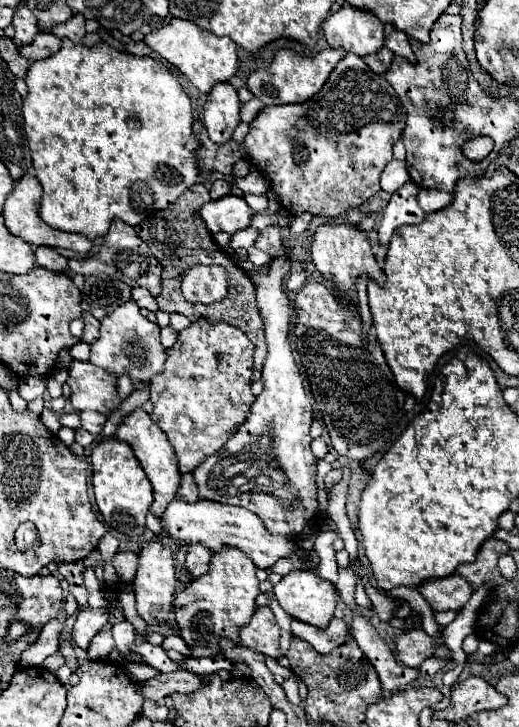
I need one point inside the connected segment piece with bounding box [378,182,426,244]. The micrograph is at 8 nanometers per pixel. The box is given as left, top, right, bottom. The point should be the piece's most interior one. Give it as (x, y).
(403, 209)

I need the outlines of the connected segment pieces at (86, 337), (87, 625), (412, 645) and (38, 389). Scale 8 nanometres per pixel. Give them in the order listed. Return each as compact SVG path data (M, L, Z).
M82 314L82 320L84 320L84 334L82 334L82 342L86 344L92 344L92 340L96 340L100 336L100 322L92 316L92 314Z
M88 608L76 614L76 624L72 628L72 640L78 648L86 650L90 640L100 632L100 628L108 622L106 608Z
M410 630L404 632L398 640L396 640L396 650L400 656L400 662L410 666L410 668L420 668L420 664L426 658L434 656L434 648L438 644L444 644L444 636L428 636L424 630Z
M44 376L22 378L18 390L20 390L20 394L22 394L24 400L34 400L34 398L38 398L38 396L44 394L44 390L46 390L46 378Z

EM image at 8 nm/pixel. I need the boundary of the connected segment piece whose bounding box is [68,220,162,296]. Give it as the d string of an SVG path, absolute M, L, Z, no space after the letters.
M112 220L110 230L104 236L104 244L98 248L96 254L90 254L90 256L80 258L80 260L76 260L76 258L68 260L68 268L74 274L82 274L82 276L88 276L88 274L108 274L108 276L114 276L114 280L122 280L122 282L130 284L132 288L144 286L154 296L162 294L162 278L160 278L162 266L160 266L160 262L150 252L148 244L144 240L140 240L136 230L132 226L128 226L126 222L122 222L122 220Z

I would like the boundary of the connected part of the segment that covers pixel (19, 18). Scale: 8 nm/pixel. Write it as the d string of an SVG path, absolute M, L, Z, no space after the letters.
M22 2L20 8L14 12L14 22L12 26L16 28L14 34L14 44L32 44L34 36L38 34L38 26L36 26L36 18L32 16L32 12L28 10L28 6Z

